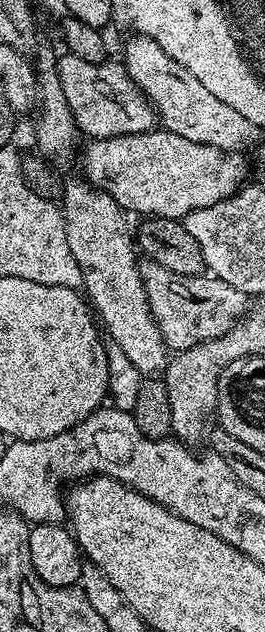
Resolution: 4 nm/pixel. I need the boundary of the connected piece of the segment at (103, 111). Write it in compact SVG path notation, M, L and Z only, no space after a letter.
M64 52L56 60L55 70L61 79L65 103L69 103L69 111L73 111L73 119L84 138L137 135L156 128L157 116L154 106L127 74L125 65L114 65L113 61L108 59L100 65L94 65L85 63L85 59L77 59L77 55L69 52Z

